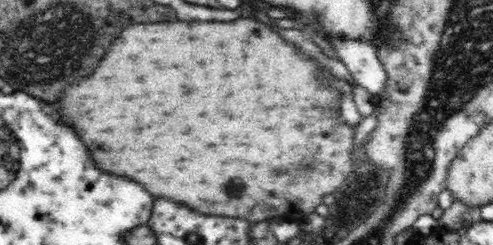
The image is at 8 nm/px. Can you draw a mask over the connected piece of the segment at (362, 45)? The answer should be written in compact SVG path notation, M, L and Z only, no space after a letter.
M334 37L328 40L336 51L338 60L344 63L352 78L356 80L356 84L375 96L386 90L388 75L378 58L375 47L362 39Z

